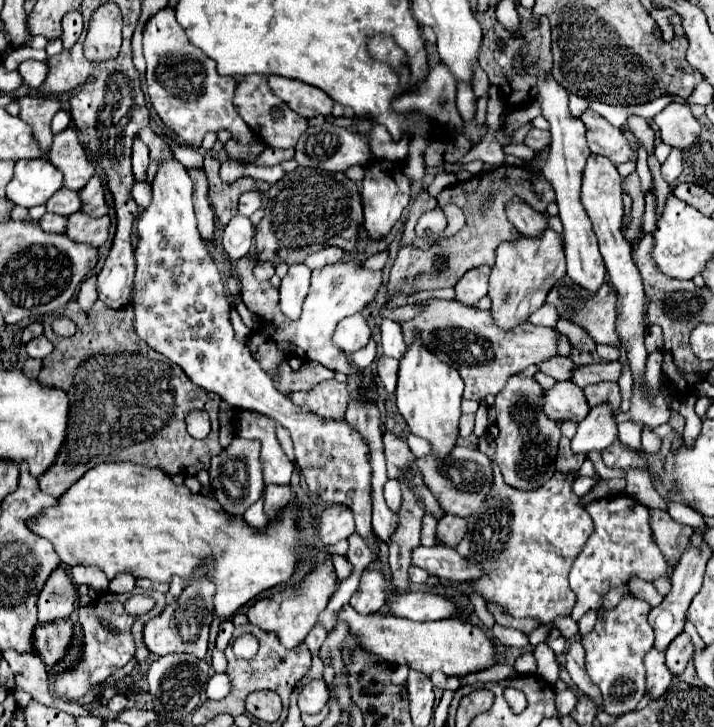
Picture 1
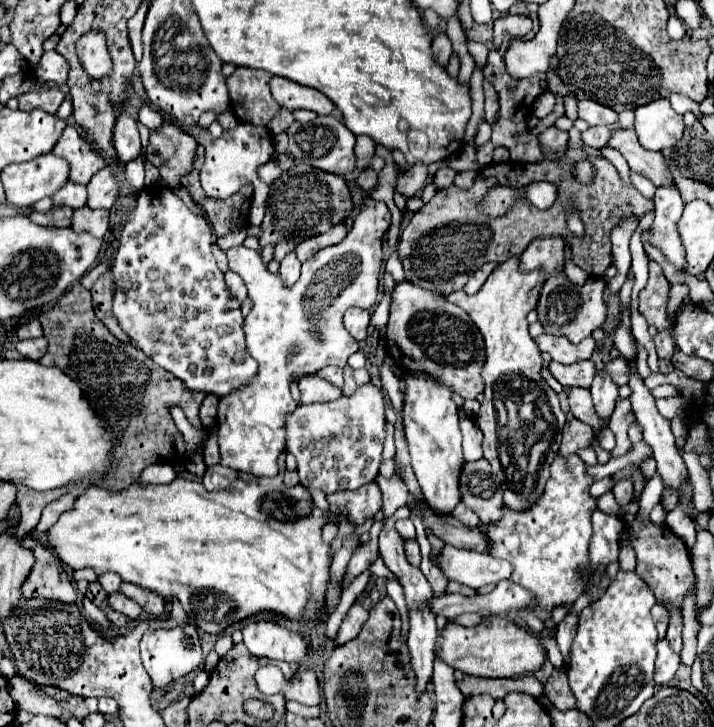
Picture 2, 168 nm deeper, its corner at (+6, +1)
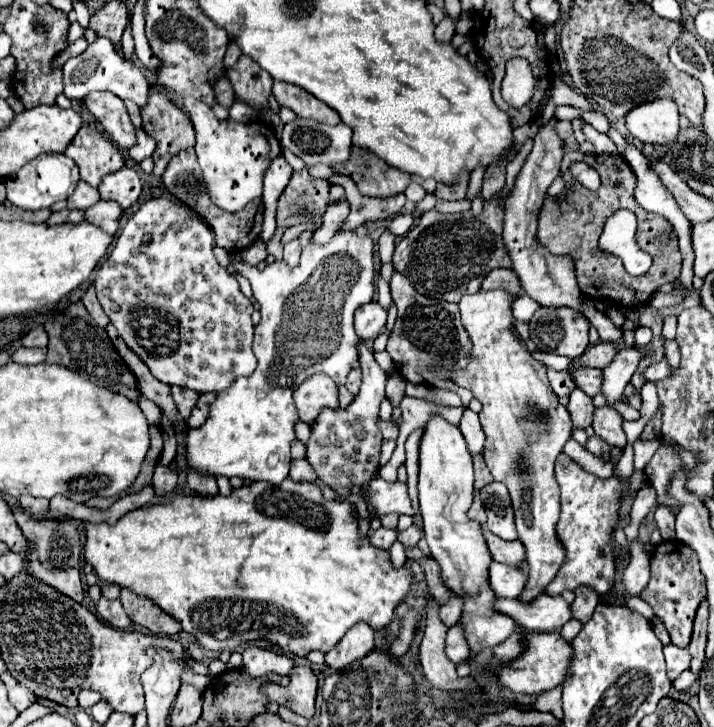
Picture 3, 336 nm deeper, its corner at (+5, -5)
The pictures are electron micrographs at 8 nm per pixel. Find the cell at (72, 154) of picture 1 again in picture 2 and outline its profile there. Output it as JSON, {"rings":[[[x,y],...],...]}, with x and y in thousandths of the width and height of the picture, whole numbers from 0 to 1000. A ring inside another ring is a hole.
{"rings":[[[94,173],[88,179],[74,209],[99,226],[97,248],[105,253],[122,253],[133,237],[139,237],[144,228],[150,228],[147,215],[136,212],[127,204],[127,198],[119,190],[113,190],[102,173]]]}

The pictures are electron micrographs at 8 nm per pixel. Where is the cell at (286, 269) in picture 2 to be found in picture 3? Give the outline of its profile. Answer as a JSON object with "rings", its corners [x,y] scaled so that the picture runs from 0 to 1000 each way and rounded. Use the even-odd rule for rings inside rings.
{"rings":[[[409,330],[398,338],[398,360],[412,369],[417,360],[420,360],[420,338],[417,338],[417,330]]]}

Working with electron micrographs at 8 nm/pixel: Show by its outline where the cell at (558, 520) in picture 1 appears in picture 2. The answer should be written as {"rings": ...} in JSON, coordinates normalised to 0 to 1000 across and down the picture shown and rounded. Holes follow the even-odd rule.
{"rings":[[[808,624],[794,630],[780,627],[775,633],[763,677],[746,699],[735,704],[716,704],[707,699],[702,718],[674,724],[690,746],[688,765],[713,770],[721,781],[716,798],[755,823],[746,842],[758,853],[763,853],[783,831],[800,834],[819,812],[828,809],[828,798],[817,795],[828,743],[828,707],[836,702],[836,685],[825,680],[828,666],[831,657],[822,655],[819,638]]]}

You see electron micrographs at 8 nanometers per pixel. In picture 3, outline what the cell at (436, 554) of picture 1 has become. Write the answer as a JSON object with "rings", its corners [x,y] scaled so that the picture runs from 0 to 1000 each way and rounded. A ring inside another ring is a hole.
{"rings":[[[689,773],[683,787],[683,801],[686,801],[686,809],[695,814],[695,820],[725,823],[739,801],[739,790],[720,779]]]}

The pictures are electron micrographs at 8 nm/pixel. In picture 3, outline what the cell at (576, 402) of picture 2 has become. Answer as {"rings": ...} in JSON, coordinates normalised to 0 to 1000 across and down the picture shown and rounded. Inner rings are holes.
{"rings":[[[835,561],[832,564],[832,594],[854,613],[877,613],[877,600],[871,591],[871,572],[860,561]]]}

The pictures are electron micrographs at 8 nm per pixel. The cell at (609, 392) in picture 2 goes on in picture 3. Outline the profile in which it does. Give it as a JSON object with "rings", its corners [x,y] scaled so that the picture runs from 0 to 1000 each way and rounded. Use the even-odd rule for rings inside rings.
{"rings":[[[871,479],[860,495],[843,509],[846,523],[843,523],[843,545],[849,547],[852,558],[860,558],[863,553],[871,550],[874,534],[882,525],[885,514],[894,506],[899,487],[891,479]]]}

